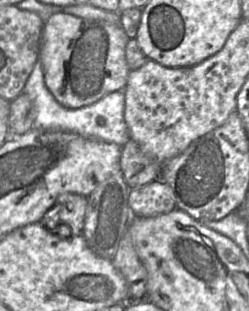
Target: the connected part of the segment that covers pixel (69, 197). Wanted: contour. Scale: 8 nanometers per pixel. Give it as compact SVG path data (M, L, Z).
M75 193L61 194L44 214L41 224L48 230L67 225L73 235L82 235L86 207L87 197Z

